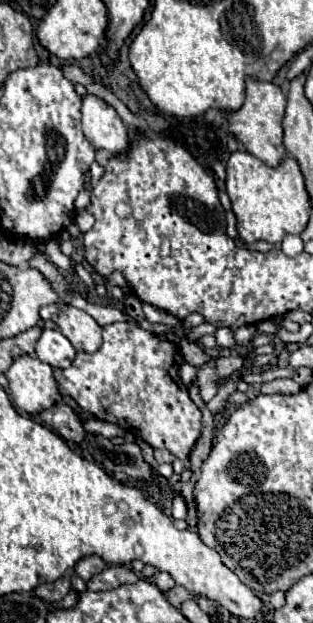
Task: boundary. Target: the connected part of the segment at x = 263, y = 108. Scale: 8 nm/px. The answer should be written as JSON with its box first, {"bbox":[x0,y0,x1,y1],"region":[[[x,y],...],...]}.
{"bbox":[225,79,287,167],"region":[[[247,79],[247,89],[245,89],[245,103],[237,111],[229,111],[225,121],[229,133],[255,157],[259,157],[263,163],[275,167],[281,163],[281,159],[287,155],[283,147],[283,113],[285,113],[285,95],[281,87],[275,83],[267,81],[257,81],[257,79]]]}

